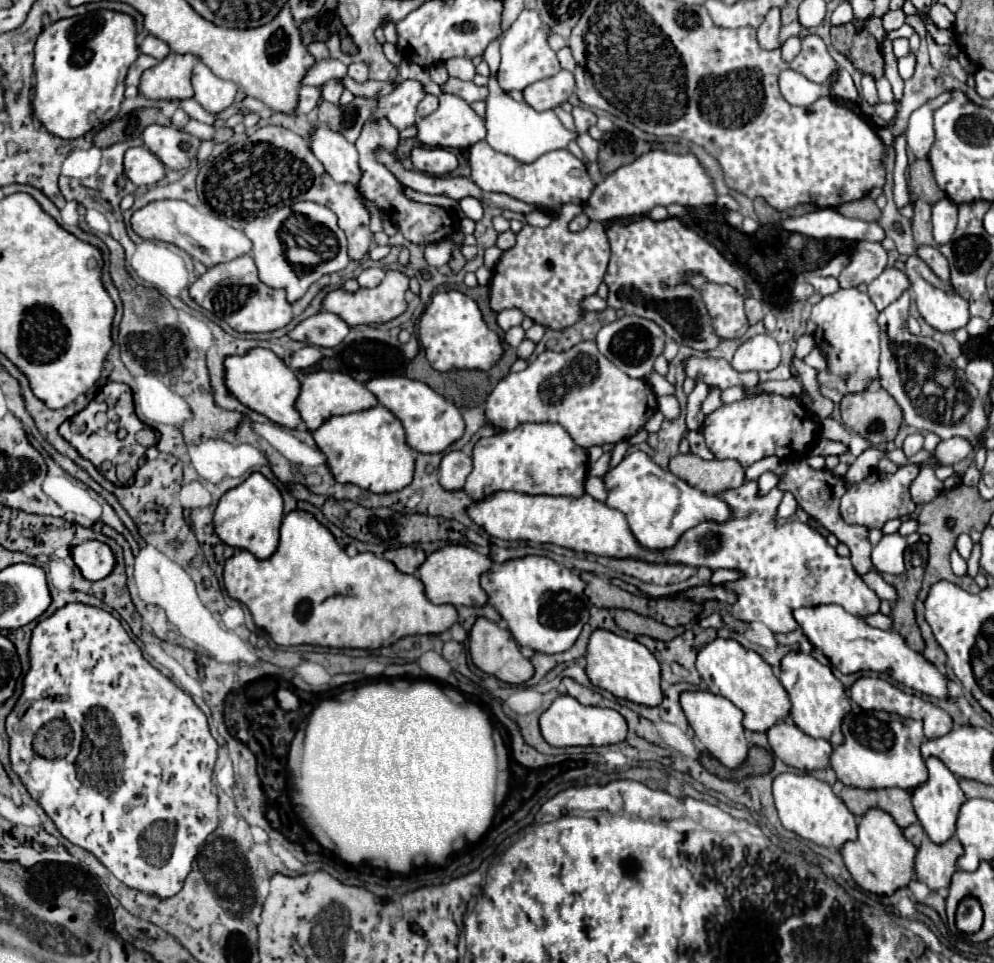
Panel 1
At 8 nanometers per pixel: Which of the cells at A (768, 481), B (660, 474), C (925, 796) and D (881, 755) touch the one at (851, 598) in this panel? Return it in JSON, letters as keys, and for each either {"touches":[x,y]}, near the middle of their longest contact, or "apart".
{"A":{"touches":[764,493]},"B":{"touches":[701,521]},"C":"apart","D":"apart"}

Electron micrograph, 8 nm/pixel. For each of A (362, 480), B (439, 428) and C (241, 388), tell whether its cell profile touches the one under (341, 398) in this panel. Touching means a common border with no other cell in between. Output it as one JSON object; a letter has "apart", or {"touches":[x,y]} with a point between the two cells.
{"A":{"touches":[344,414]},"B":{"touches":[372,392]},"C":{"touches":[296,401]}}

